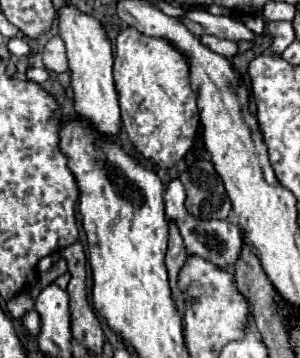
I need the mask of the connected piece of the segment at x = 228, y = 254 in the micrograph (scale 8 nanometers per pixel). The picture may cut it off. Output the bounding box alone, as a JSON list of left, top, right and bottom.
[163,178,243,270]

